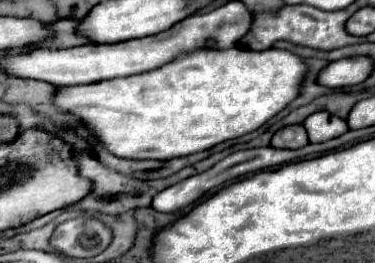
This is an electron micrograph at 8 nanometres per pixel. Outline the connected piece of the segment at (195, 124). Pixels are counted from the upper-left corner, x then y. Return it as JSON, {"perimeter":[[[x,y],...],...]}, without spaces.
{"perimeter":[[[287,49],[193,51],[147,73],[63,87],[55,105],[85,119],[113,155],[165,161],[259,129],[299,97],[305,73],[305,61]]]}

